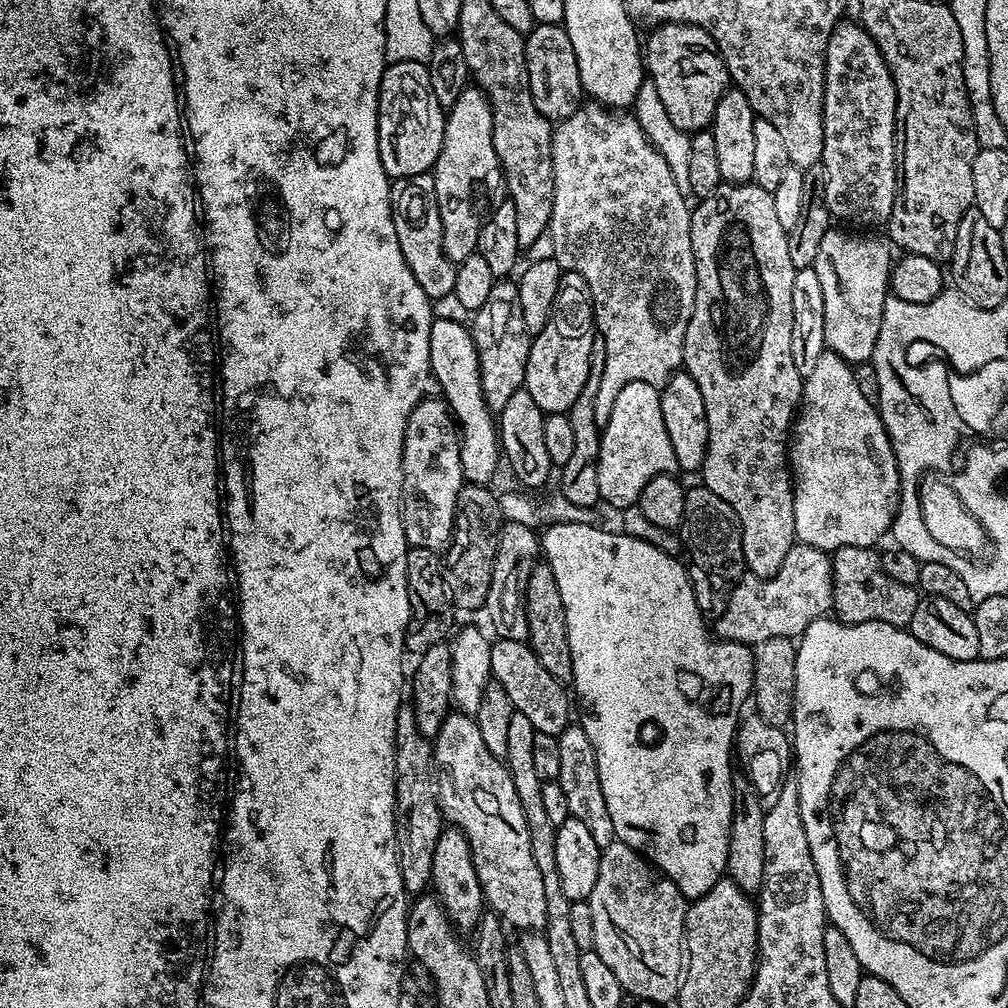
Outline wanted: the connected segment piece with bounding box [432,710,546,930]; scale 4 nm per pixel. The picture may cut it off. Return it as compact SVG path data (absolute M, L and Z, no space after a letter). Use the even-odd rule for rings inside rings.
M459 710L449 711L448 717L442 722L432 745L432 762L436 773L436 795L443 819L451 827L466 834L487 907L499 914L505 925L512 927L513 924L519 930L543 929L546 922L546 886L542 886L542 874L530 850L526 814L522 814L522 802L518 802L518 790L514 790L507 763L494 758L494 754L486 750L486 742L478 731L475 719Z

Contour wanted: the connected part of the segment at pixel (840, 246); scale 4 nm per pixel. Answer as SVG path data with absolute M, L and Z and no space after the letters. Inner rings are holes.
M830 230L822 238L822 246L818 246L818 258L815 262L815 270L818 274L818 283L822 286L822 302L824 303L824 342L827 351L838 354L843 358L847 364L853 366L859 366L860 363L871 361L874 354L874 346L878 342L878 330L882 326L882 314L884 313L884 301L888 299L890 295L890 277L892 275L892 266L894 263L894 255L892 256L893 249L890 247L887 239L881 238L879 240L876 236L859 236L859 231L848 230L852 232L836 232L836 230Z

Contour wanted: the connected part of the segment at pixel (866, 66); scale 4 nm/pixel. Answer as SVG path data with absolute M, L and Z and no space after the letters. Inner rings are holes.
M841 22L830 34L824 63L824 197L829 217L849 220L849 225L883 225L892 216L898 187L898 133L896 130L896 87L890 70L870 34L859 22Z

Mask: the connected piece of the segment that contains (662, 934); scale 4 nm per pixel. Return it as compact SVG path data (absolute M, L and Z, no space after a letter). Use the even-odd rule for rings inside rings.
M615 839L600 853L598 862L598 882L589 894L590 914L594 914L594 942L592 948L614 970L618 982L629 997L649 1000L652 1004L668 1004L680 994L682 969L686 963L684 954L684 914L686 901L684 895L674 886L663 872L657 870L641 853L630 845Z

